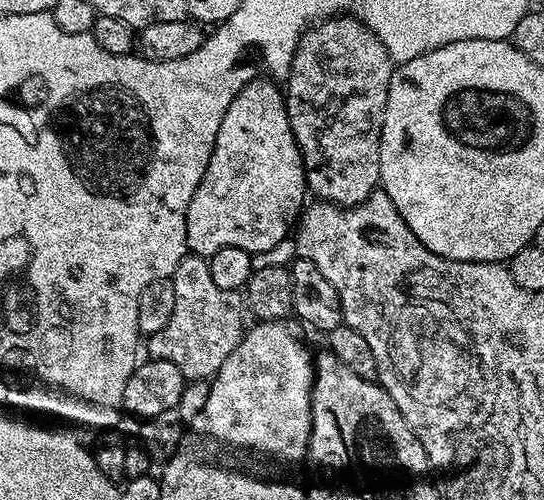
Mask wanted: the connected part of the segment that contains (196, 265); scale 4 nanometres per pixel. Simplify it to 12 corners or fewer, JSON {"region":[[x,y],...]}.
{"region":[[206,258],[175,267],[175,311],[148,356],[186,381],[217,376],[241,342],[243,297]]}

